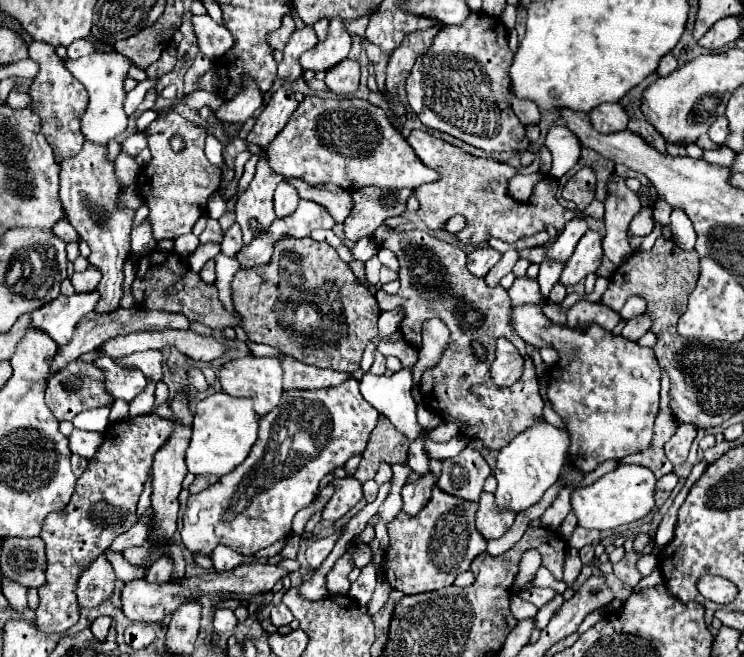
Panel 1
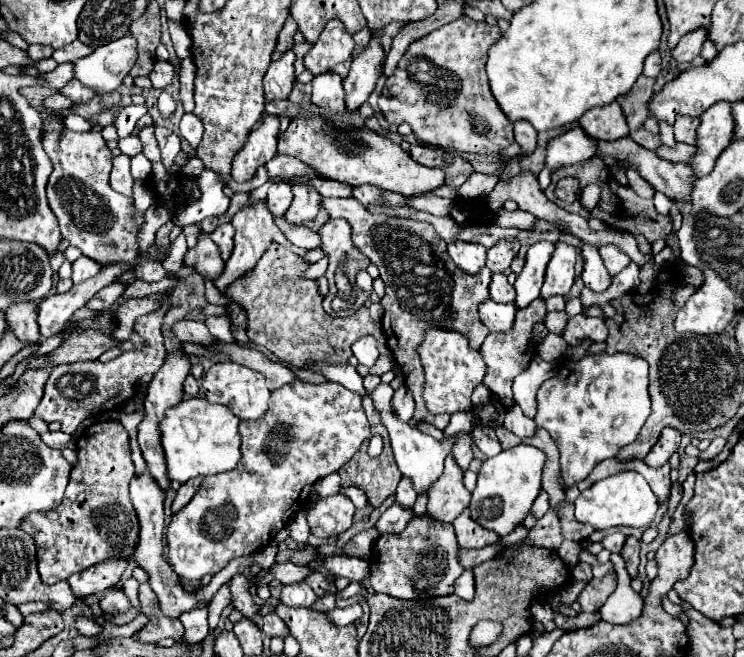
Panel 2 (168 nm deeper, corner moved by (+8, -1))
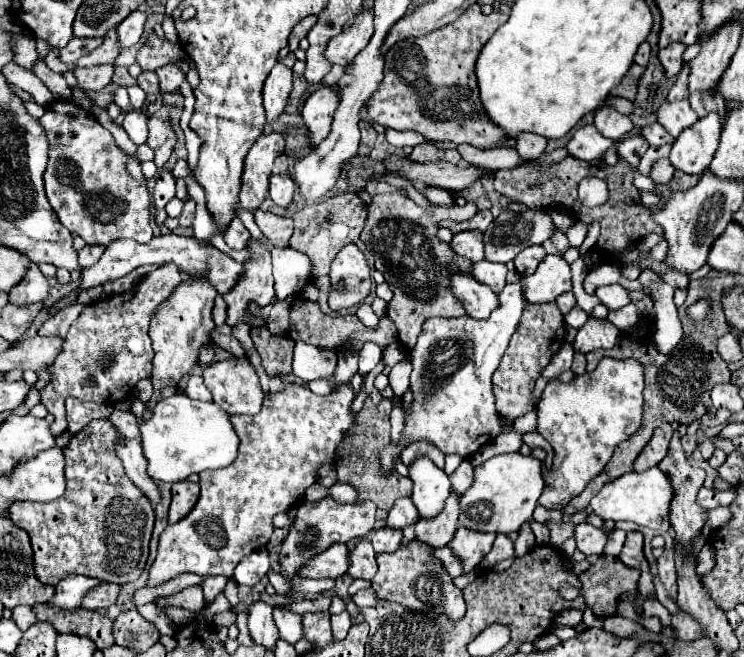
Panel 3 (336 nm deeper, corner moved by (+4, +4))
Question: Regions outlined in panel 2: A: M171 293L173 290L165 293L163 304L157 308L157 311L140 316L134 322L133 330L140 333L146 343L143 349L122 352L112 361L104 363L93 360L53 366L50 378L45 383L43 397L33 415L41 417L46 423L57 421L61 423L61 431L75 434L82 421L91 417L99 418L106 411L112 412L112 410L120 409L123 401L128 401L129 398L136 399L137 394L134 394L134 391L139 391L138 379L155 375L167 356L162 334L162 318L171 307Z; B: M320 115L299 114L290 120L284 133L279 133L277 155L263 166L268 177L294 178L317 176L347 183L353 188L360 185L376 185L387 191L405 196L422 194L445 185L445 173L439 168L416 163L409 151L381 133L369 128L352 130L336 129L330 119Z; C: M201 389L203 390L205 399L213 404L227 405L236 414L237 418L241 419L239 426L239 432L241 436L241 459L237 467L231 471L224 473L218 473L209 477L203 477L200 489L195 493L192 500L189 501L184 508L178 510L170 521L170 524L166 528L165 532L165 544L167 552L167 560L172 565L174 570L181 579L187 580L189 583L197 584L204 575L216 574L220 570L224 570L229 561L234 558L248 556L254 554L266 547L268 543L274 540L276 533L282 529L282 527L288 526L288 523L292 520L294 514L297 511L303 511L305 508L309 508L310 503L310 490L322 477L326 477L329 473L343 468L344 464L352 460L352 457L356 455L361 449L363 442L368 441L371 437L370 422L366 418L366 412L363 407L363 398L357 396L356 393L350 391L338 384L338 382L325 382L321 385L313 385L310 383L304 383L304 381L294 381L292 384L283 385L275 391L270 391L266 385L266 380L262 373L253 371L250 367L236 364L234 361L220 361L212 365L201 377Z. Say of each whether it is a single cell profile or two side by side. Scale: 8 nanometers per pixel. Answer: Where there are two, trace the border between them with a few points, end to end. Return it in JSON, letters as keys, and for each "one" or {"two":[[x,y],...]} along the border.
{"A":"one","B":{"two":[[277,155],[287,154],[293,156],[309,166],[317,175]]},"C":{"two":[[271,392],[268,408],[263,415],[259,418],[241,420]]}}

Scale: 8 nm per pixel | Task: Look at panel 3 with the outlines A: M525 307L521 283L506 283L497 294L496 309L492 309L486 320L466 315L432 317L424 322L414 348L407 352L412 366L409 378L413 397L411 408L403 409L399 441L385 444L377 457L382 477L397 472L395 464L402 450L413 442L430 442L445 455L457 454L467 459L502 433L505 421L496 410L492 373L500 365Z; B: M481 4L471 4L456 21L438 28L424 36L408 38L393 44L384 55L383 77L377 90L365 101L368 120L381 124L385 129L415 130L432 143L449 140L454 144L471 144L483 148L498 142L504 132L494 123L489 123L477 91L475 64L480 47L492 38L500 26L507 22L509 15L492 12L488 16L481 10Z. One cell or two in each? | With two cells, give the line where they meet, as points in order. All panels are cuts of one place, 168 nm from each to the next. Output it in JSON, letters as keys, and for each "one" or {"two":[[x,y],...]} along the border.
{"A":"one","B":"one"}

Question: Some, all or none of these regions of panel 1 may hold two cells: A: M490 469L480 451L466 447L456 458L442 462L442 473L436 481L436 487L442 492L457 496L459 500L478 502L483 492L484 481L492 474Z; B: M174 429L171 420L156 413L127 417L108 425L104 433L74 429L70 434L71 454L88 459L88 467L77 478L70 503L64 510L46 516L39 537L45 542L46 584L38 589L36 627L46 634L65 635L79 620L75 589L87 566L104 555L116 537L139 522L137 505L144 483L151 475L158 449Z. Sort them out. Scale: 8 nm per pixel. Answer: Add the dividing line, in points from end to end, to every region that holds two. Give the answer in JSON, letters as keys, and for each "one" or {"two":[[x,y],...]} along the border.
{"A":"one","B":{"two":[[103,434],[102,442],[96,448],[95,454],[88,459]]}}

